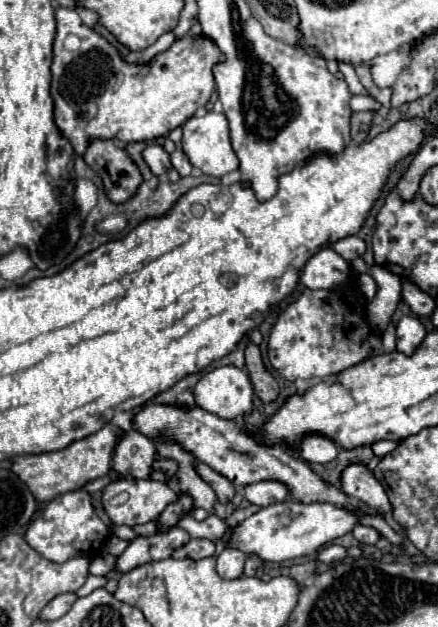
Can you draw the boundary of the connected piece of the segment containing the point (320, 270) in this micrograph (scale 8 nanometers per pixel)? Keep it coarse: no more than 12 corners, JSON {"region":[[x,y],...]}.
{"region":[[331,248],[313,254],[299,272],[305,288],[349,282],[353,270]]}

